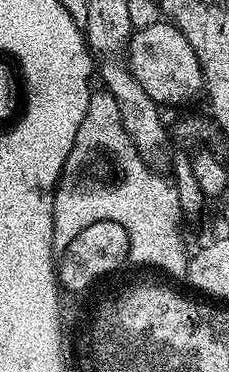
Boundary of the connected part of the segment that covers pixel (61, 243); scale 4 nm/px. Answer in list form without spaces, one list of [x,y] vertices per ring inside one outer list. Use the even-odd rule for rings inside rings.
[[[104,89],[94,90],[88,99],[86,116],[79,125],[79,132],[76,134],[75,145],[68,154],[67,161],[64,163],[64,169],[58,179],[57,188],[54,191],[52,201],[52,249],[54,254],[60,255],[71,245],[75,239],[89,225],[95,225],[98,221],[113,221],[117,225],[123,226],[127,232],[129,257],[128,262],[132,265],[141,267],[155,267],[171,275],[175,279],[184,280],[189,272],[189,253],[185,251],[183,239],[181,237],[181,221],[183,214],[181,211],[179,197],[175,185],[170,178],[167,178],[162,172],[149,168],[147,164],[139,157],[137,150],[130,141],[129,134],[123,127],[122,117],[119,114],[119,107],[115,99],[111,97],[109,91]],[[103,149],[109,151],[112,157],[117,161],[117,169],[120,172],[117,183],[109,185],[94,185],[81,173],[89,161],[93,151]]]

